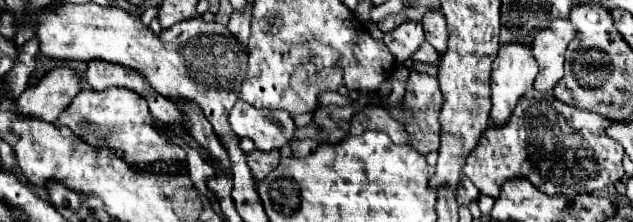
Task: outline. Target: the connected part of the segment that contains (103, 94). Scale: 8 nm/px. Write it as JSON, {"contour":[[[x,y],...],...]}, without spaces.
{"contour":[[[84,89],[74,97],[74,101],[68,105],[66,111],[58,117],[58,125],[66,125],[74,133],[78,133],[86,143],[96,147],[108,147],[108,149],[120,149],[124,155],[124,161],[128,163],[154,163],[154,161],[166,161],[168,165],[182,165],[186,167],[186,153],[184,149],[170,149],[170,141],[156,133],[156,123],[150,115],[150,109],[144,101],[144,97],[128,91],[128,89]]]}

